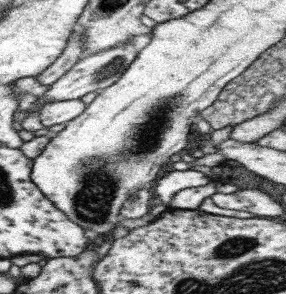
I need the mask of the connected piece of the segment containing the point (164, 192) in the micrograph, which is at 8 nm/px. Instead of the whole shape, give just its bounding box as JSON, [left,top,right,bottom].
[153,167,210,207]

